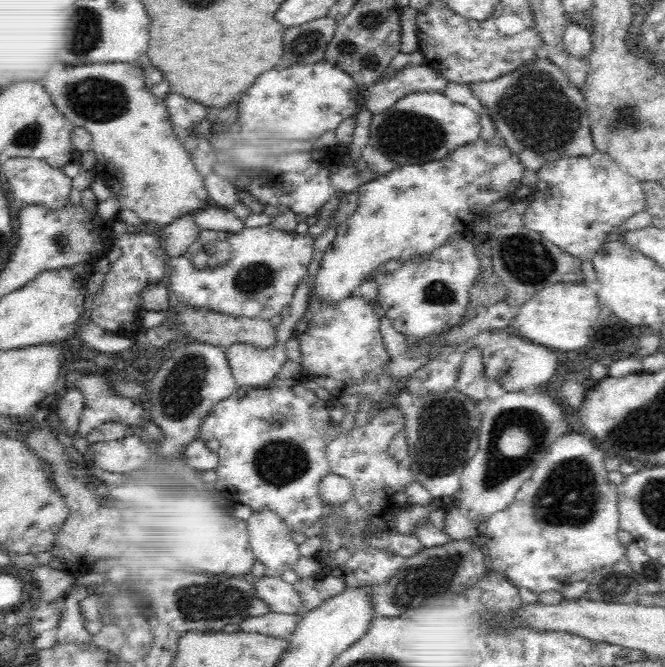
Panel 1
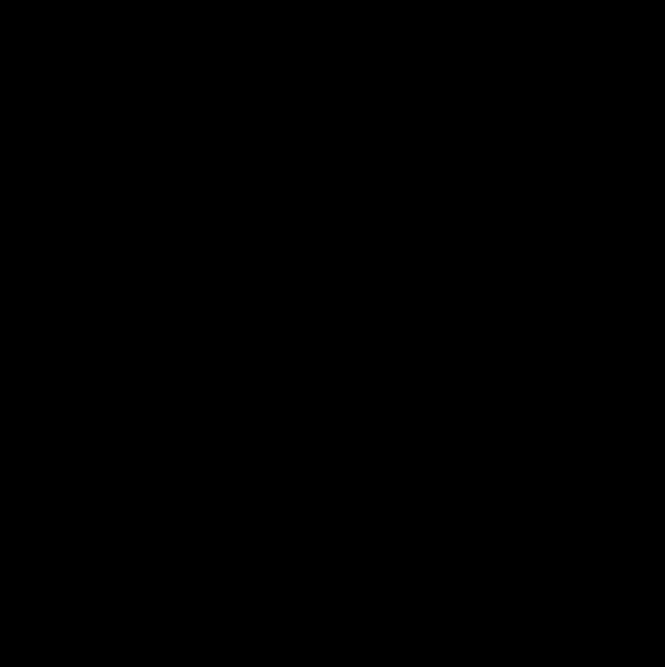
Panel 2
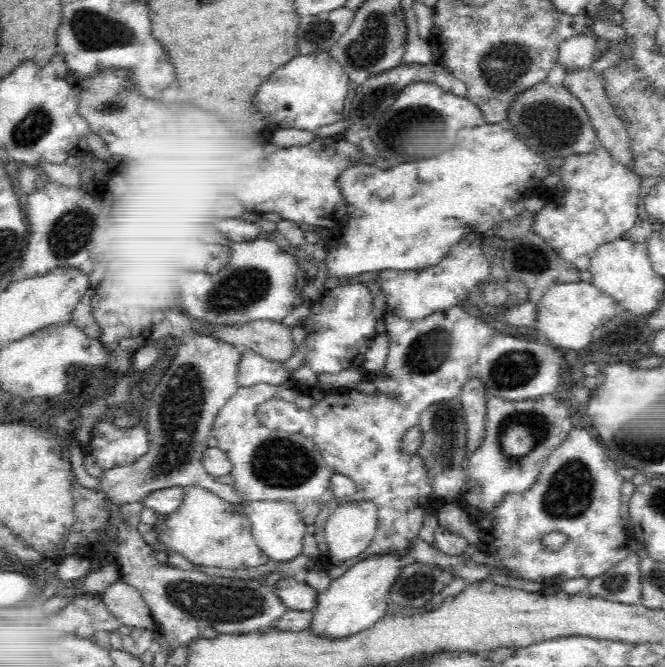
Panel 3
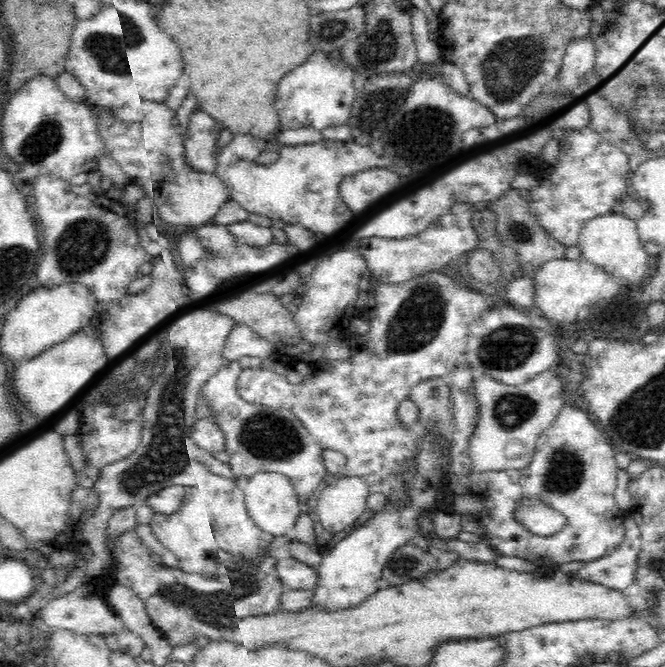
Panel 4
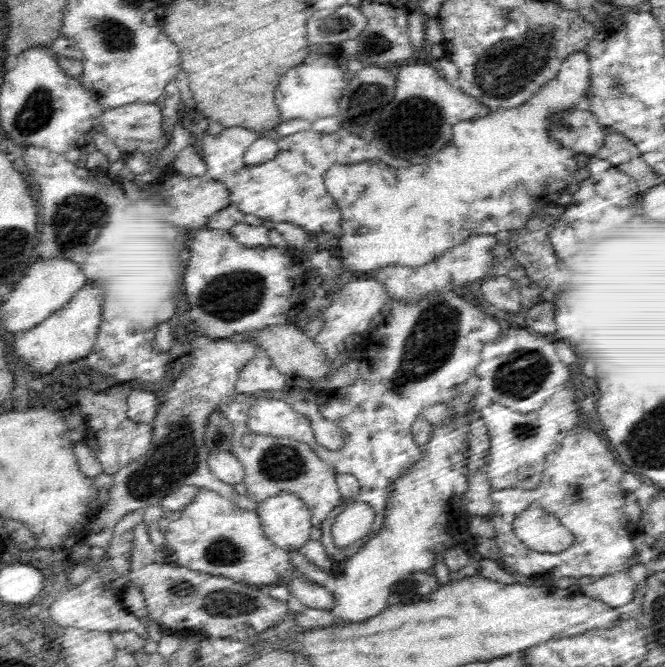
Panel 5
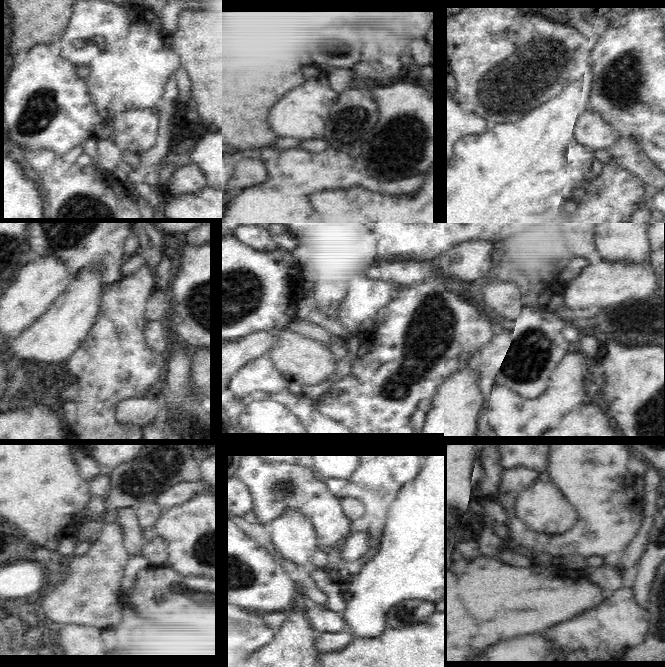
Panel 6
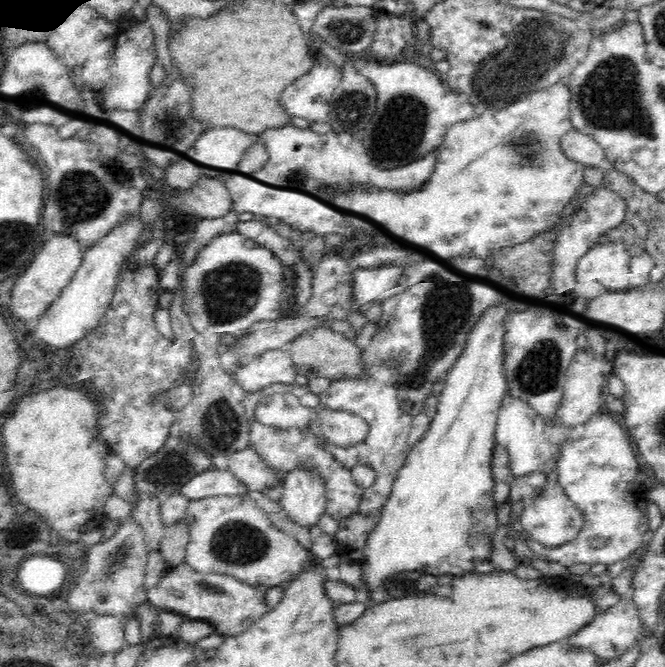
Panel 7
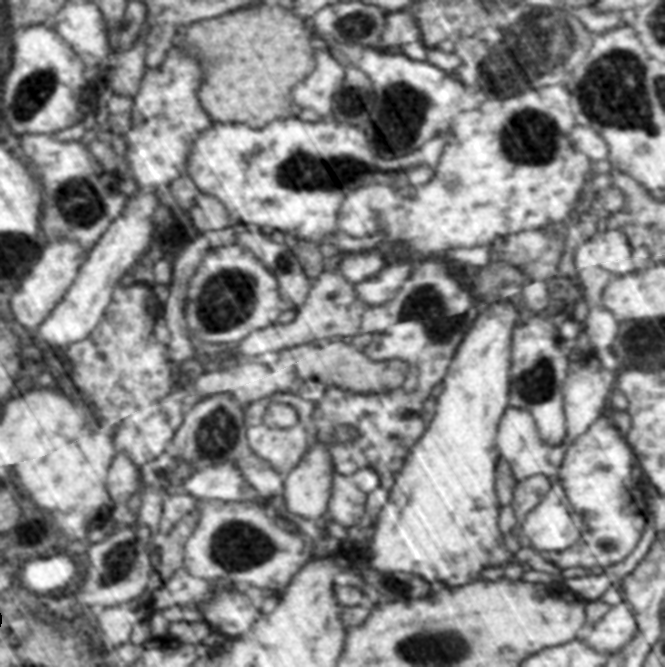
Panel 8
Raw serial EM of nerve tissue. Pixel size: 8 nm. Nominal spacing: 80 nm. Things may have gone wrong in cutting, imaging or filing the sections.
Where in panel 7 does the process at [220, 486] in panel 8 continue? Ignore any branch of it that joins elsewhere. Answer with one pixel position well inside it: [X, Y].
[202, 486]

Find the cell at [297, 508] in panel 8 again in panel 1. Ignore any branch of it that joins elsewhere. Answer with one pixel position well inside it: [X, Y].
[271, 542]

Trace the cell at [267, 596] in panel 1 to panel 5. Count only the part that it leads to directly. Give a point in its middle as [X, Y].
[314, 596]

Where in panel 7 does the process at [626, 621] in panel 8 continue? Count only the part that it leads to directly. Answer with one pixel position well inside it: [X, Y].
[614, 632]

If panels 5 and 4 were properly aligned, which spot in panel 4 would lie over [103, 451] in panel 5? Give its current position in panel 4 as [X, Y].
[95, 447]

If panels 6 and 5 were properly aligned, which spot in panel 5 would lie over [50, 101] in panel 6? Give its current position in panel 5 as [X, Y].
[49, 94]

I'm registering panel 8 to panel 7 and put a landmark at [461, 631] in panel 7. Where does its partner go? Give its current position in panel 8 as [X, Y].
[462, 634]

